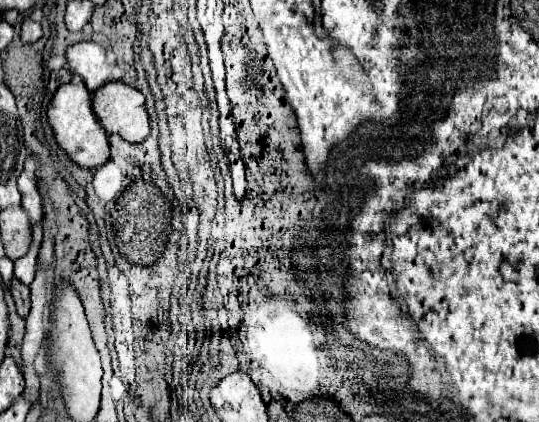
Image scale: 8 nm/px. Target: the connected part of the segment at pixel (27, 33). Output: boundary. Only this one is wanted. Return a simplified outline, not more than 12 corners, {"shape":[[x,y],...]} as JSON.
{"shape":[[25,18],[21,40],[25,44],[37,42],[43,36],[41,24]]}

